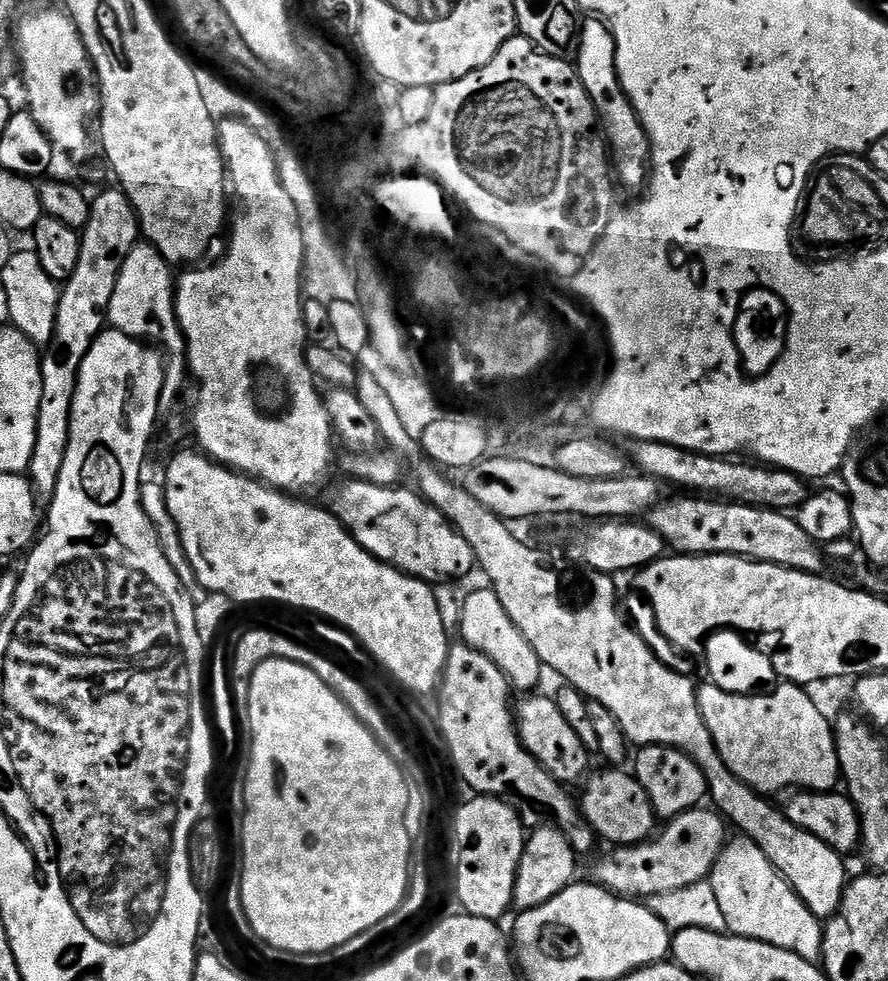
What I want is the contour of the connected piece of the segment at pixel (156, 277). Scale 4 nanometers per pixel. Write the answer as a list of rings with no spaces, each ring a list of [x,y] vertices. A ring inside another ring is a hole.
[[[147,242],[136,243],[126,262],[122,262],[118,286],[114,286],[114,298],[110,298],[107,319],[115,331],[131,336],[137,342],[151,342],[166,353],[164,385],[160,395],[160,411],[164,414],[173,411],[171,408],[175,406],[176,399],[184,392],[184,383],[190,380],[186,355],[188,342],[180,331],[180,323],[176,321],[174,275],[171,271],[173,269],[157,248]]]

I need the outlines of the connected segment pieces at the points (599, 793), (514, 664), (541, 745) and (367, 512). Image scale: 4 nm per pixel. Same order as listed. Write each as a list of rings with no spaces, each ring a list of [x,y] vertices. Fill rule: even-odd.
[[[624,770],[604,771],[608,772],[600,772],[597,776],[592,774],[587,777],[586,783],[583,785],[583,788],[585,787],[584,797],[579,797],[578,800],[581,813],[590,822],[590,826],[601,841],[609,840],[612,846],[631,846],[644,843],[658,828],[658,817],[655,810],[652,809],[652,803],[646,794],[646,790],[642,790],[642,786],[636,781],[635,775],[628,773],[627,776],[626,773],[620,772]]]
[[[483,586],[477,592],[472,592],[464,600],[464,605],[460,608],[460,636],[463,643],[469,644],[474,650],[486,654],[498,670],[509,680],[513,689],[521,688],[524,694],[531,693],[540,684],[540,672],[542,665],[538,654],[534,654],[534,646],[526,642],[526,638],[510,622],[510,614],[506,614],[506,609],[502,602],[498,602],[498,594],[492,591],[491,587]]]
[[[540,694],[529,695],[521,704],[515,705],[516,731],[520,733],[520,741],[524,743],[524,749],[555,780],[559,780],[565,786],[573,786],[572,784],[576,783],[579,785],[590,772],[588,769],[590,750],[584,745],[582,738],[578,738],[578,734],[574,734],[570,722],[566,722],[566,718],[562,718],[562,710],[558,710],[555,699],[551,695],[536,695]]]
[[[355,478],[345,479],[345,484],[340,484],[332,492],[330,511],[338,517],[340,523],[350,535],[376,560],[397,568],[405,576],[415,576],[418,580],[425,580],[428,584],[439,586],[447,580],[460,580],[468,576],[477,567],[474,550],[470,550],[470,542],[458,534],[440,511],[429,500],[425,500],[419,491],[411,487],[389,486],[386,484],[371,484],[365,480]]]

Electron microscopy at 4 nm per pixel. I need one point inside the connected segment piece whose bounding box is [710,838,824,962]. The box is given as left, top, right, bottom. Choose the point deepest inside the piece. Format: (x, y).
(756, 902)

